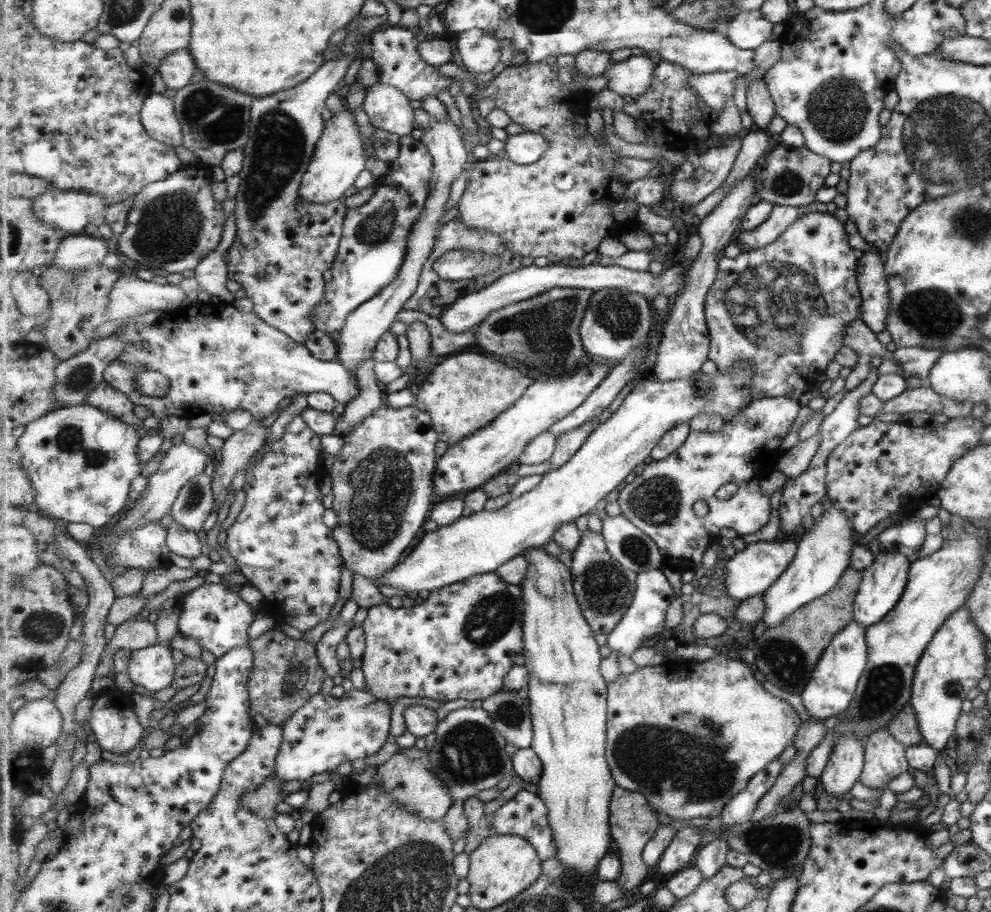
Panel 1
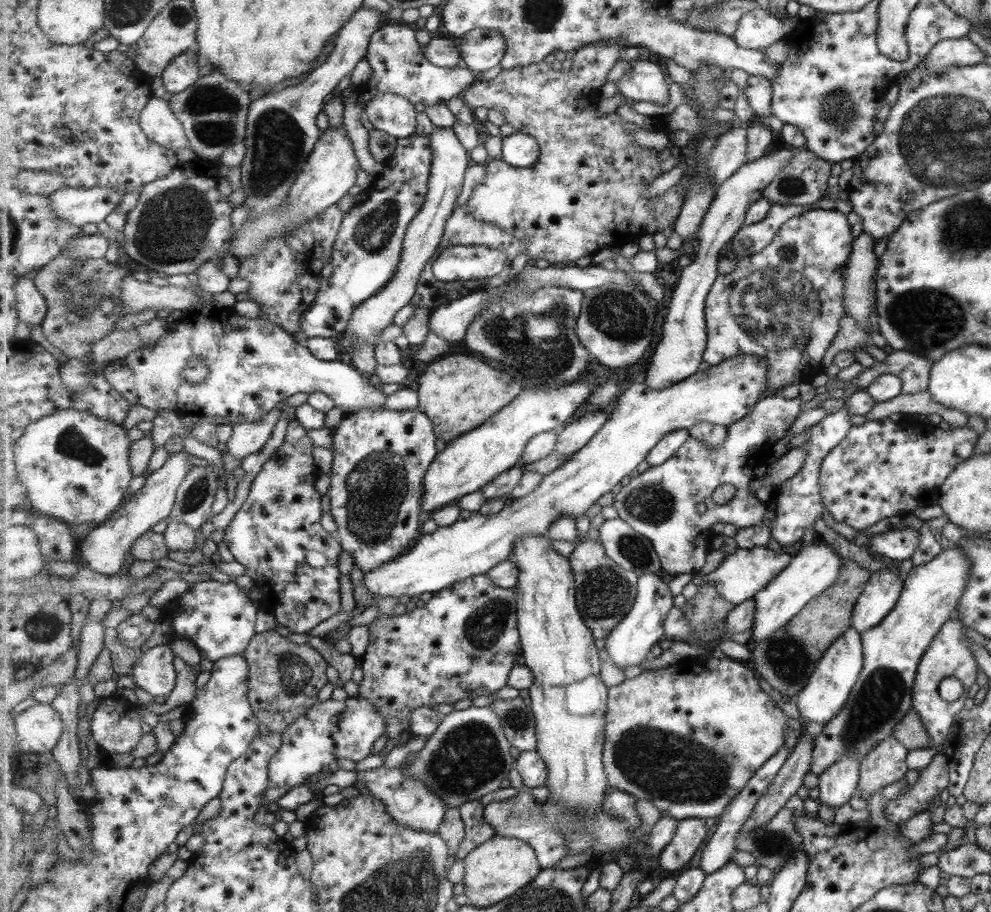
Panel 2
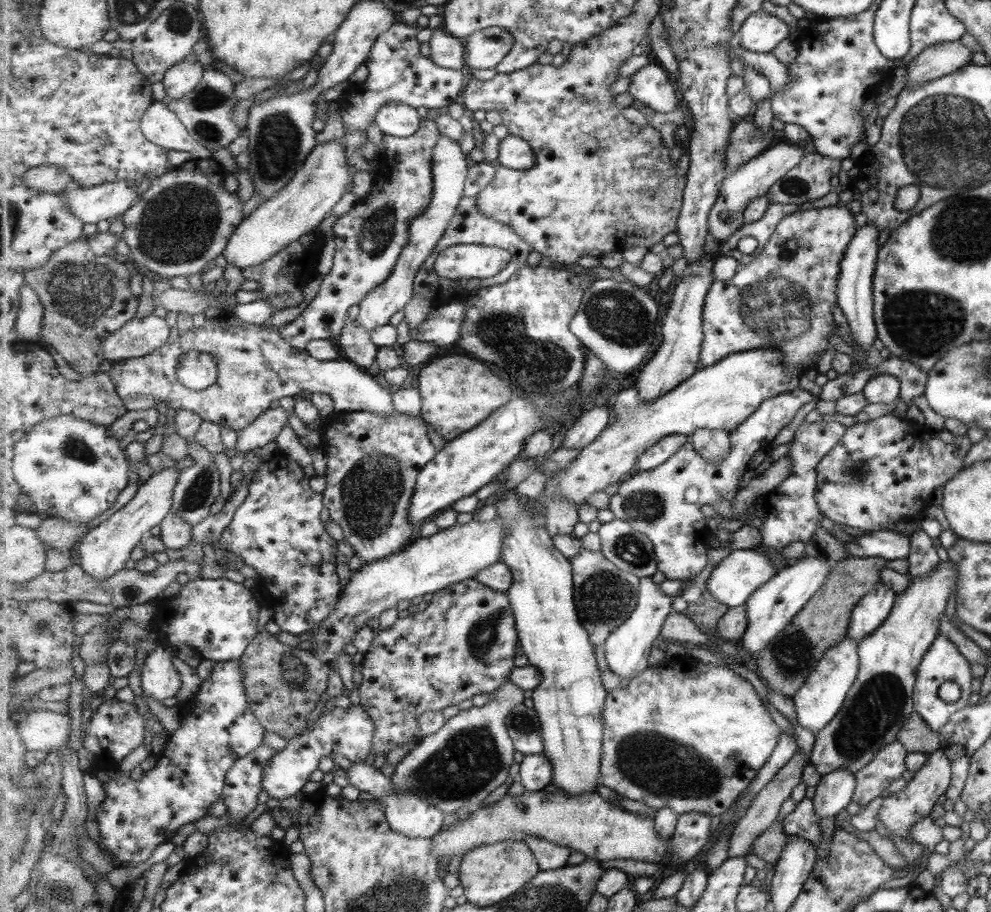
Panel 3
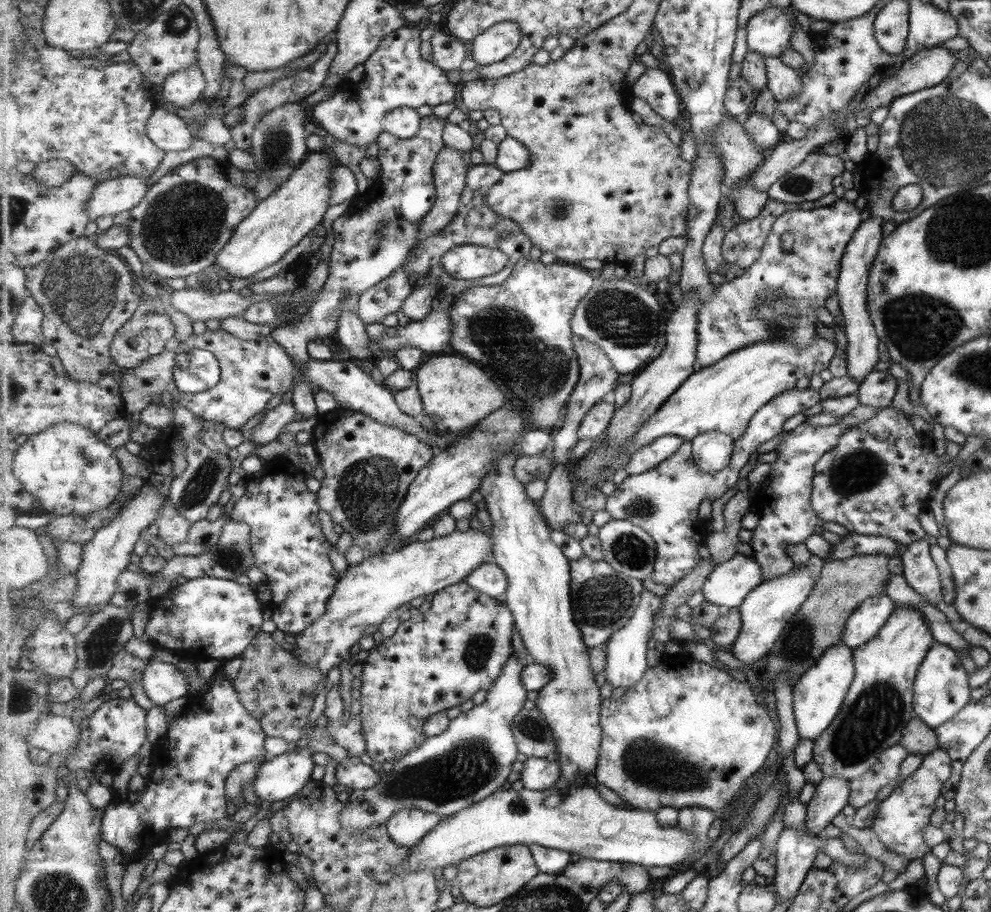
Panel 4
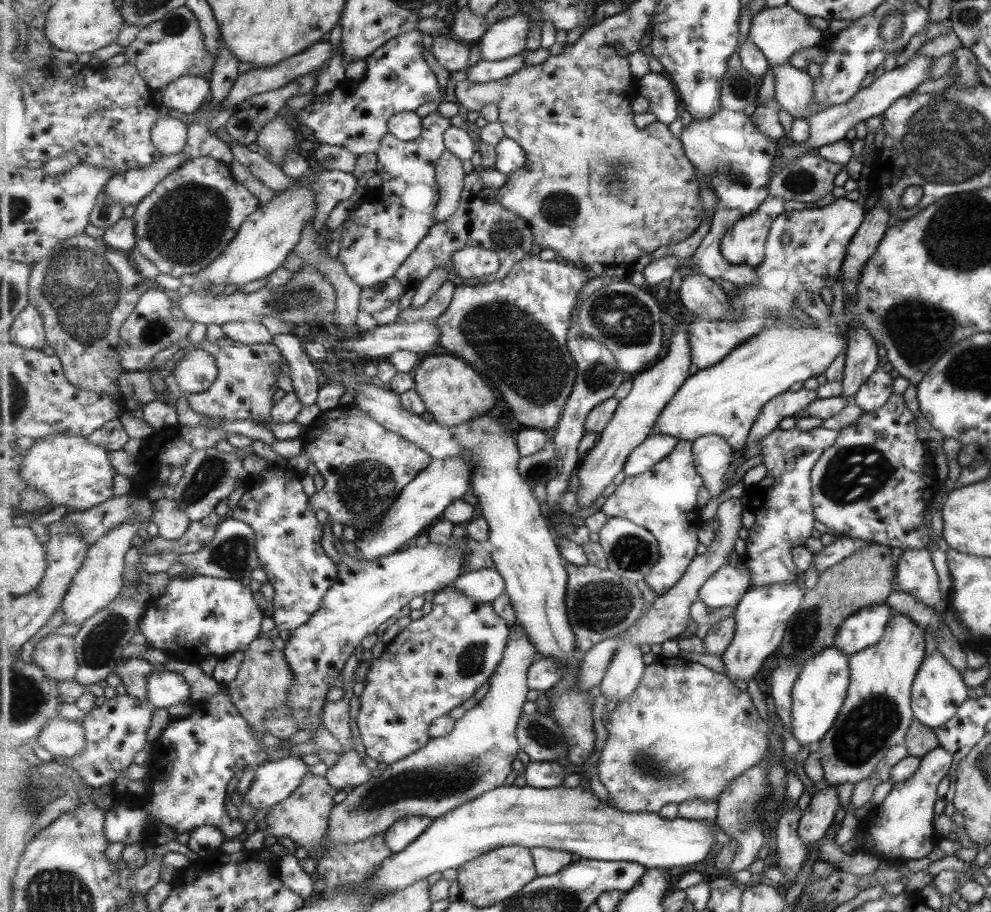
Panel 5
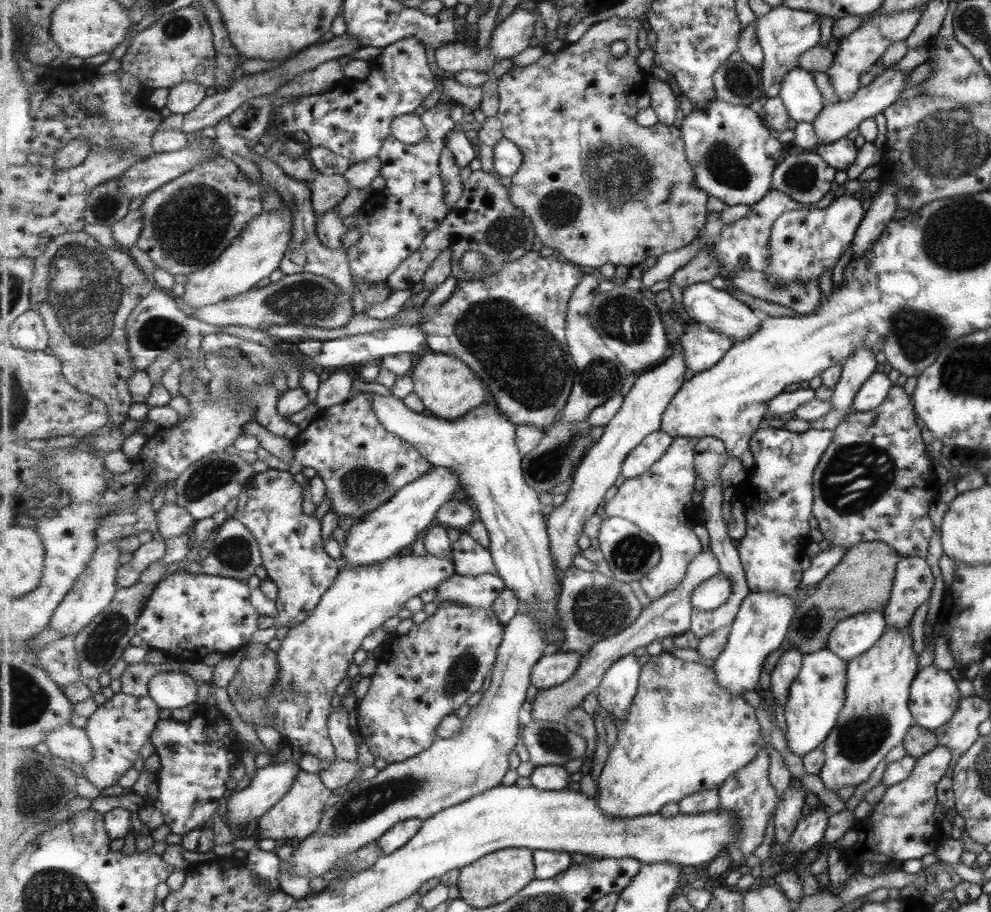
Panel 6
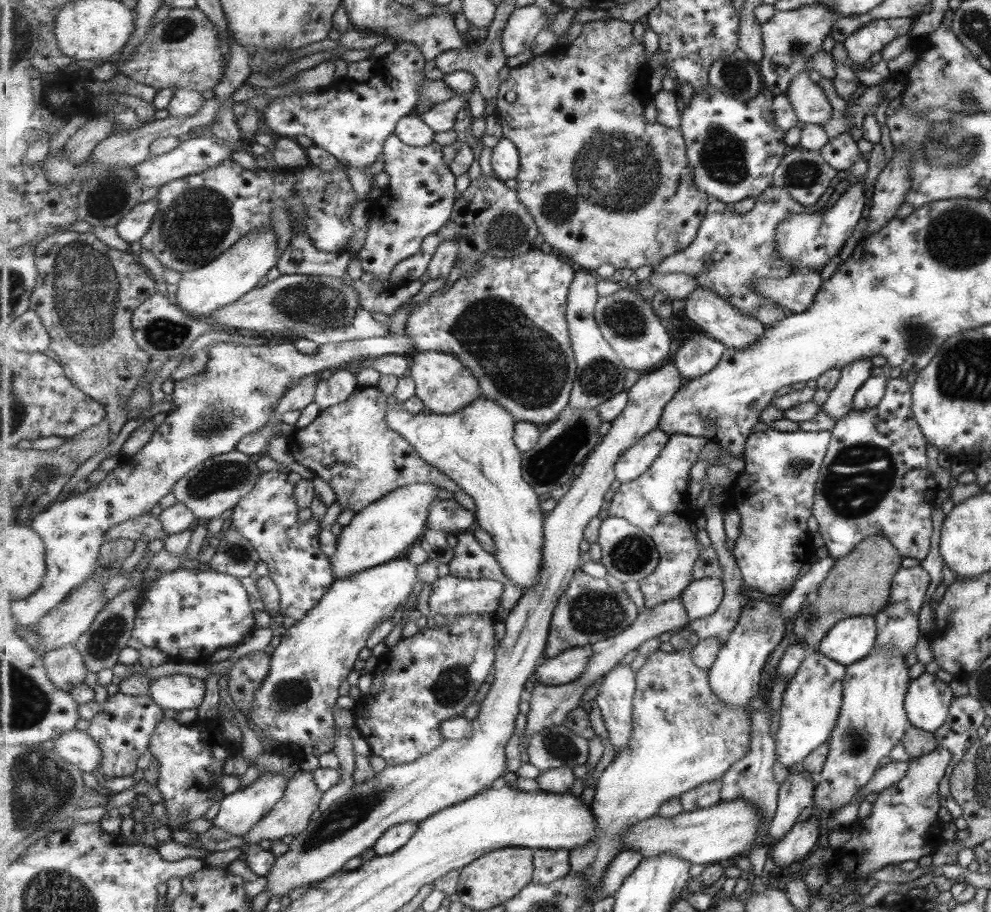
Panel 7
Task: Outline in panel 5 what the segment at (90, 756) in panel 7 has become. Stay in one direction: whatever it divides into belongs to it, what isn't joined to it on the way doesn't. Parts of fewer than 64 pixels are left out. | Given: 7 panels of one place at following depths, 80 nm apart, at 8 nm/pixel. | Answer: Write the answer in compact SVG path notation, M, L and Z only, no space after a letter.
M56 718L44 728L37 745L53 757L74 759L88 747L85 727L71 719Z

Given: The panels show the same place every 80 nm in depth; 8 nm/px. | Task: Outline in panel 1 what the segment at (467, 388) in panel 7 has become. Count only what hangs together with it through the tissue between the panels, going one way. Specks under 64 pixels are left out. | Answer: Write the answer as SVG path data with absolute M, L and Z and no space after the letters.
M459 352L458 354L446 356L432 368L416 394L415 405L432 416L440 440L449 446L456 445L473 433L487 427L487 424L490 425L499 414L512 407L533 383L531 378L523 376L519 370L486 358L483 353Z

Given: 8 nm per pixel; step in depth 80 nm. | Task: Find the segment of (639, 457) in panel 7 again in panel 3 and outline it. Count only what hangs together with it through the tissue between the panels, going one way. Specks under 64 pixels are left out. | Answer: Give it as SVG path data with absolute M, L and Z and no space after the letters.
M683 434L666 436L640 456L633 468L634 472L655 470L671 459L688 442L689 436Z

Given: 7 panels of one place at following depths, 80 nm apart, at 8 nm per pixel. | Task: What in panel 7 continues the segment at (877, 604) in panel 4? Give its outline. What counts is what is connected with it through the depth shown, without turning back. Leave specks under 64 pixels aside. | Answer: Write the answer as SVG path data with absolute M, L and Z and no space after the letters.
M853 616L842 619L820 640L815 651L847 668L849 664L864 659L873 650L876 631L874 617Z

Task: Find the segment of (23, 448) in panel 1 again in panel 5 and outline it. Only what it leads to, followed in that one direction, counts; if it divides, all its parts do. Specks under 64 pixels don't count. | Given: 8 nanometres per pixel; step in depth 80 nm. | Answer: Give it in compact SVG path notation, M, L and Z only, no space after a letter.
M65 432L26 442L29 454L25 457L21 477L31 488L51 498L51 508L65 506L67 512L85 512L114 498L115 470L109 451L85 441L80 433Z

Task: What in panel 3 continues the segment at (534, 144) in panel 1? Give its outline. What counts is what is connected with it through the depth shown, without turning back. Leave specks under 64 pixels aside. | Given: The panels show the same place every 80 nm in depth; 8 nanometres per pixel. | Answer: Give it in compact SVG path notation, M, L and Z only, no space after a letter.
M509 134L501 141L498 165L517 170L529 170L535 163L533 146L525 139Z

